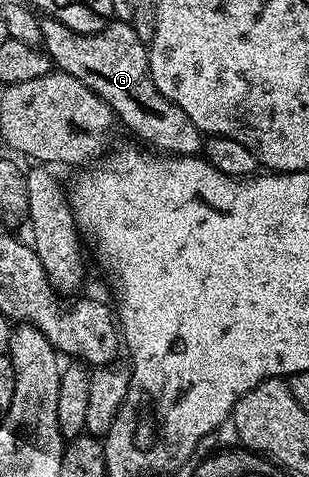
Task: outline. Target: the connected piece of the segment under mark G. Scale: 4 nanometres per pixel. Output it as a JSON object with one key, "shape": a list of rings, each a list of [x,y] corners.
{"shape":[[[40,19],[43,35],[41,47],[58,71],[73,74],[77,82],[85,82],[93,94],[100,96],[112,112],[131,132],[136,132],[144,145],[160,154],[172,156],[200,155],[205,139],[198,126],[165,94],[157,90],[151,77],[151,58],[148,45],[137,38],[130,22],[108,23],[99,32],[75,32],[59,20]]]}

